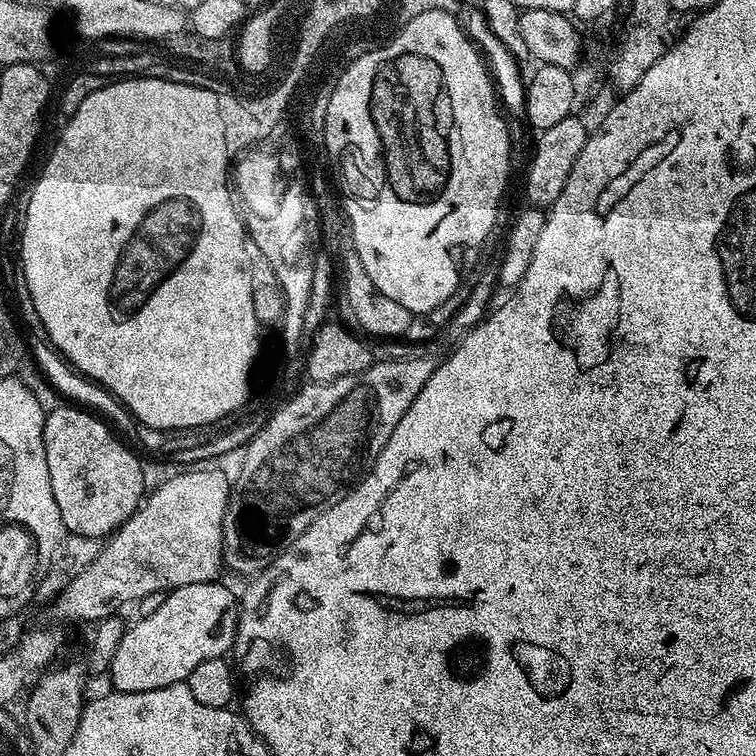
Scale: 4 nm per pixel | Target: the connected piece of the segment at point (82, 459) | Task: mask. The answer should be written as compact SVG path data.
M67 407L53 412L51 409L44 417L44 453L46 470L50 470L50 490L54 490L58 514L62 514L62 522L71 535L107 538L130 519L144 499L144 468L139 458L123 444L124 440L99 415L83 407Z

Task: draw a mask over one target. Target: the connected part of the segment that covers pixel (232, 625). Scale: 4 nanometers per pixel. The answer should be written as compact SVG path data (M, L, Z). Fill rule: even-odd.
M221 582L210 584L191 584L181 588L173 588L167 593L165 601L154 614L139 617L137 624L129 623L122 634L122 642L118 642L118 650L114 653L114 662L107 671L112 676L111 687L117 692L145 692L146 690L162 690L162 686L174 686L187 681L190 670L201 662L210 662L227 657L233 651L238 623L236 624L236 596Z

